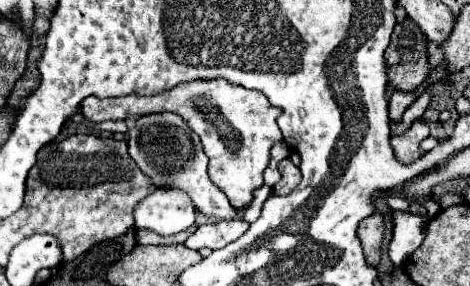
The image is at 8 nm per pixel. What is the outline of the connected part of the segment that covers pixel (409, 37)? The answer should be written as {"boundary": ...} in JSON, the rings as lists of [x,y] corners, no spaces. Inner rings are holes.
{"boundary":[[[409,17],[395,25],[391,43],[385,51],[389,85],[399,91],[413,91],[429,77],[427,37]]]}

